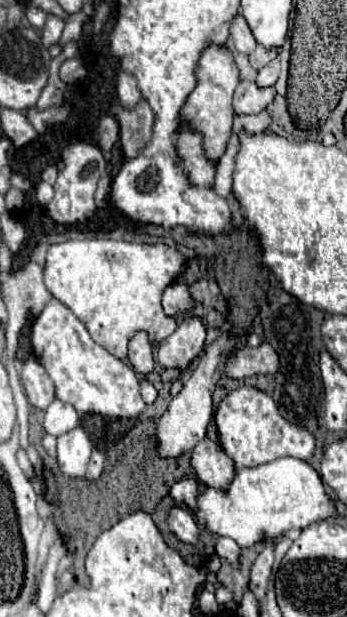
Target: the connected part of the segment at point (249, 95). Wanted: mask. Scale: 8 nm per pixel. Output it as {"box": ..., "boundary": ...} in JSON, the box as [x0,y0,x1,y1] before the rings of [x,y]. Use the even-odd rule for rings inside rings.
{"box":[233,80,277,114],"boundary":[[[243,80],[239,82],[235,94],[233,94],[233,108],[235,114],[259,114],[275,100],[277,90],[273,86],[261,88],[255,82]]]}

